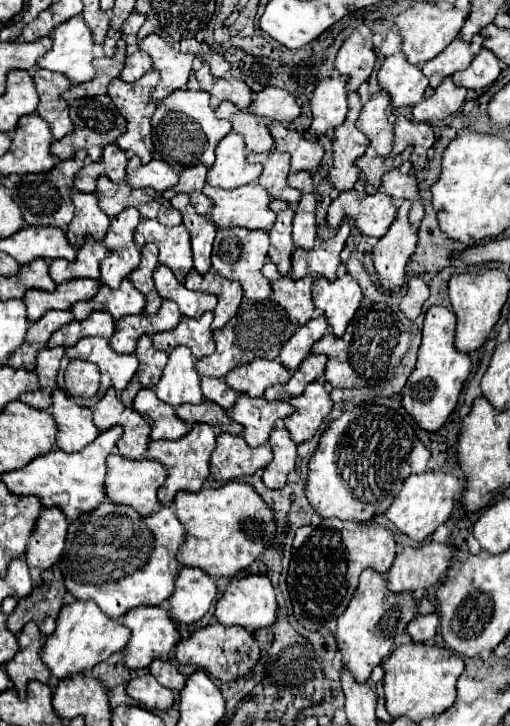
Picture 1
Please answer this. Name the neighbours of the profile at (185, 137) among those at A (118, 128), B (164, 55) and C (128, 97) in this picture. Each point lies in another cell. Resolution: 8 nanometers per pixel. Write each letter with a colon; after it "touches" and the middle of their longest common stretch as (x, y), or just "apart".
A: apart
B: touches (172, 92)
C: touches (152, 132)

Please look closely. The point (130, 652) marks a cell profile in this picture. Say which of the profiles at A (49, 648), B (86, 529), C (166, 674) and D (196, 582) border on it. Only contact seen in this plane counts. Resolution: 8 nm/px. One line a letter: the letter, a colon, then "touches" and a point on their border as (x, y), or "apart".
A: touches (130, 633)
B: touches (138, 606)
C: touches (158, 659)
D: touches (172, 619)

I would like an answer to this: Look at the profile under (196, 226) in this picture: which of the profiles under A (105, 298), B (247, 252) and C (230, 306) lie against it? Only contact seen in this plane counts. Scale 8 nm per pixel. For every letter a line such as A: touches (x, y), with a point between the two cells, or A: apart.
A: apart
B: touches (212, 249)
C: touches (200, 273)

